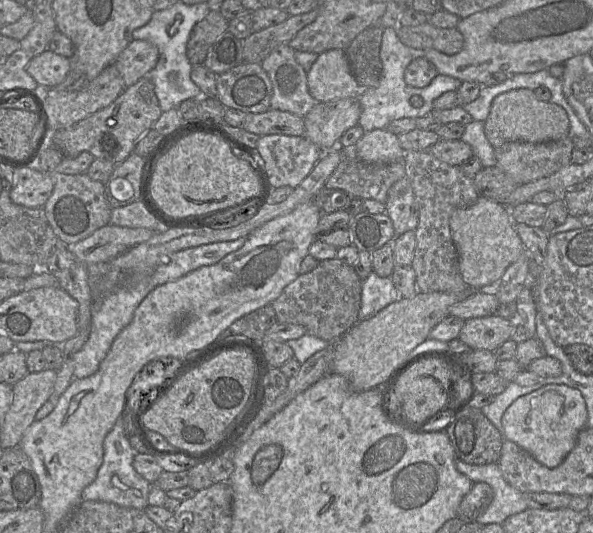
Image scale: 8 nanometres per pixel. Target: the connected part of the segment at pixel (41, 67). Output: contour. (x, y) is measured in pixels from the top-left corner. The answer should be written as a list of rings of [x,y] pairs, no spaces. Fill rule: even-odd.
[[[50,50],[35,56],[26,66],[26,71],[43,89],[61,84],[71,70],[71,60]]]

